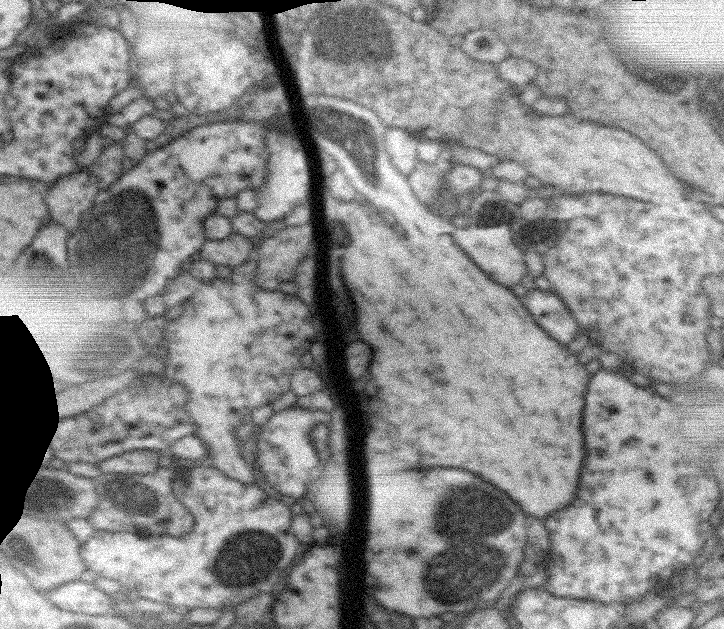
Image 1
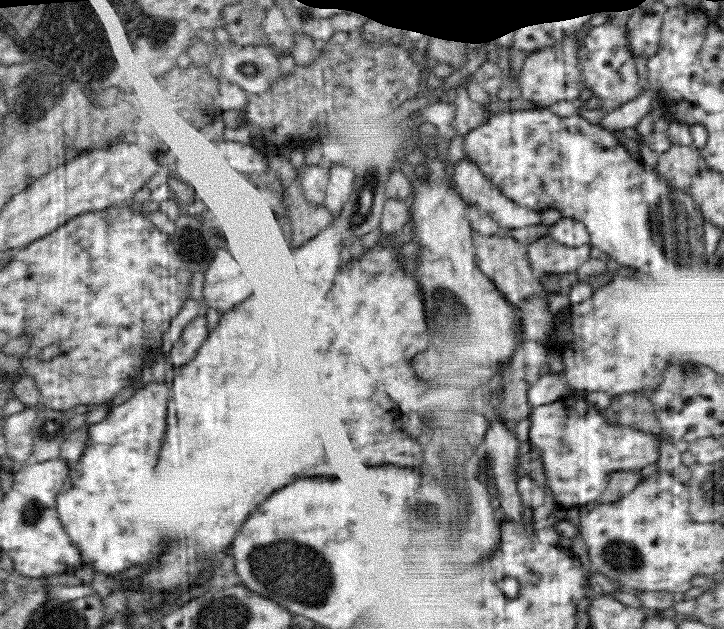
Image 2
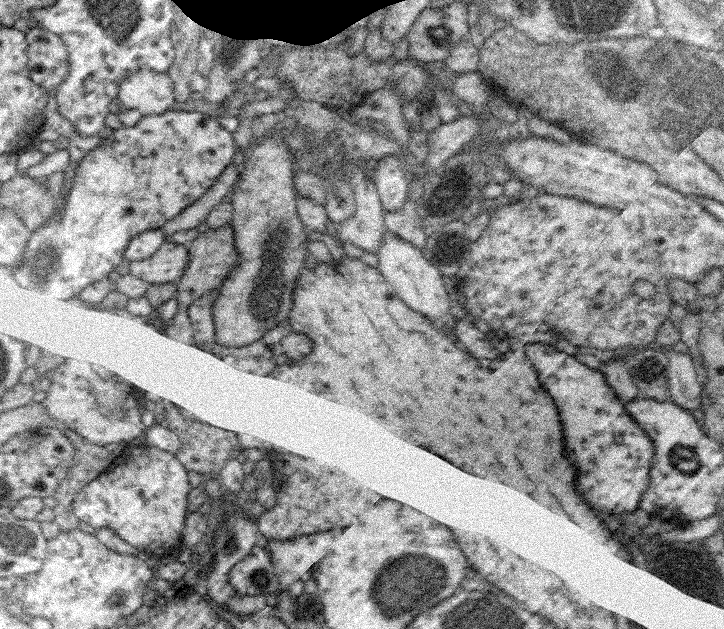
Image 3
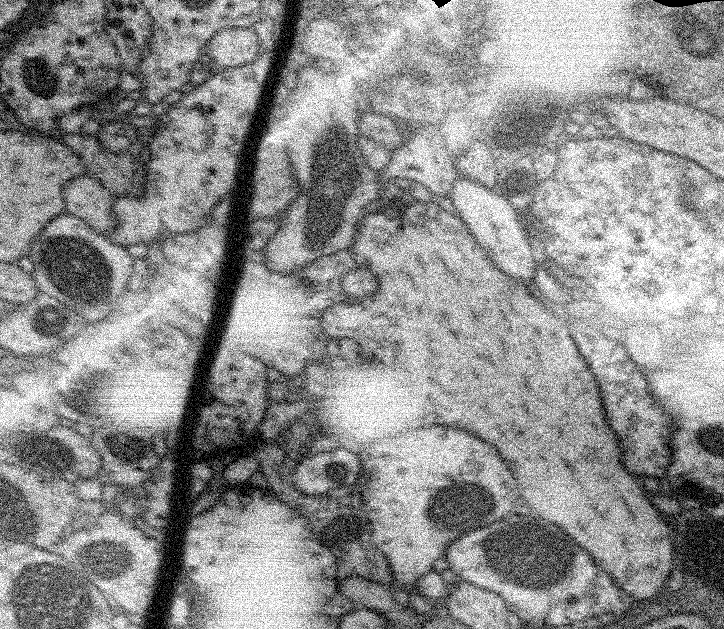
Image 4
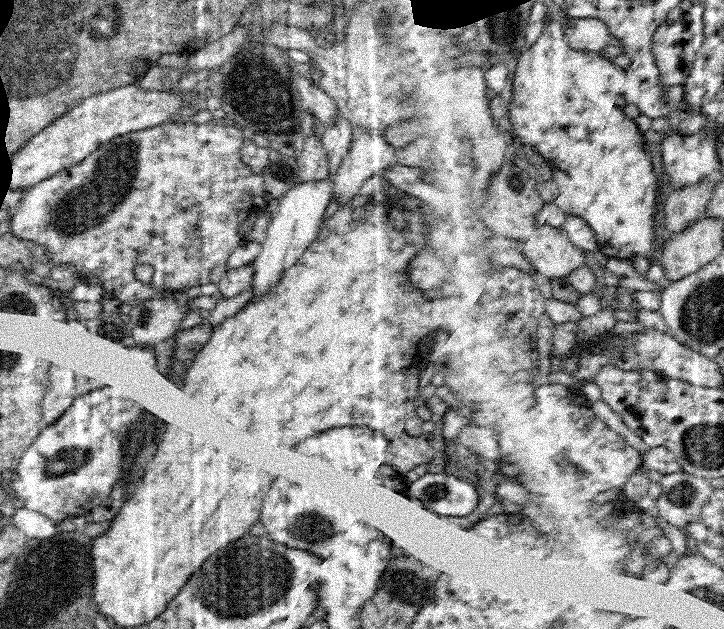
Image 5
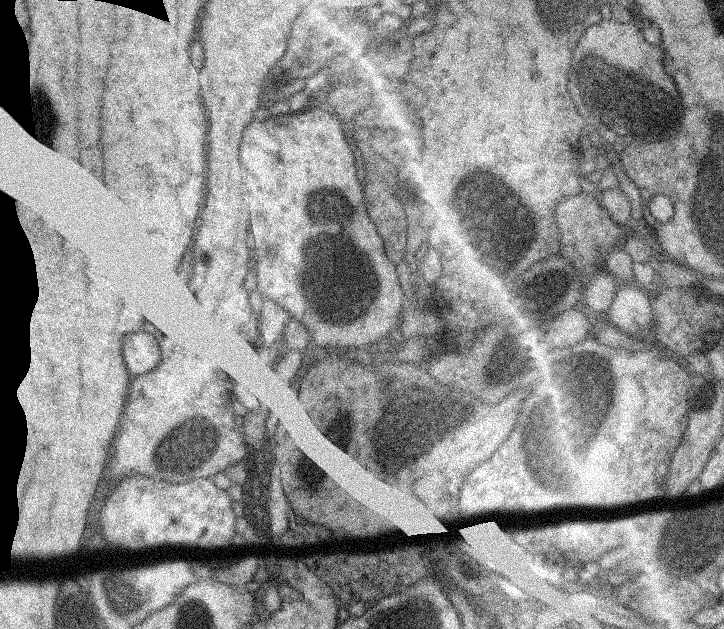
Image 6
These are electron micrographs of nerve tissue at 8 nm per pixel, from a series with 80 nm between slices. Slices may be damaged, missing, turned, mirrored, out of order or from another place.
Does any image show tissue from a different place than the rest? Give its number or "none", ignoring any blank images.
6

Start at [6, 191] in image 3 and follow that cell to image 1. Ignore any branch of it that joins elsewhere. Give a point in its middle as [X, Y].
[109, 168]

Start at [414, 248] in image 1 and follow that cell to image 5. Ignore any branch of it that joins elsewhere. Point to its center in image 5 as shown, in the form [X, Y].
[336, 344]

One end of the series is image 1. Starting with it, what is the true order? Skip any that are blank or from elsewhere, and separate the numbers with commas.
1, 2, 3, 4, 5

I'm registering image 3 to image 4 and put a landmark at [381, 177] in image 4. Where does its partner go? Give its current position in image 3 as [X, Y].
[319, 242]

